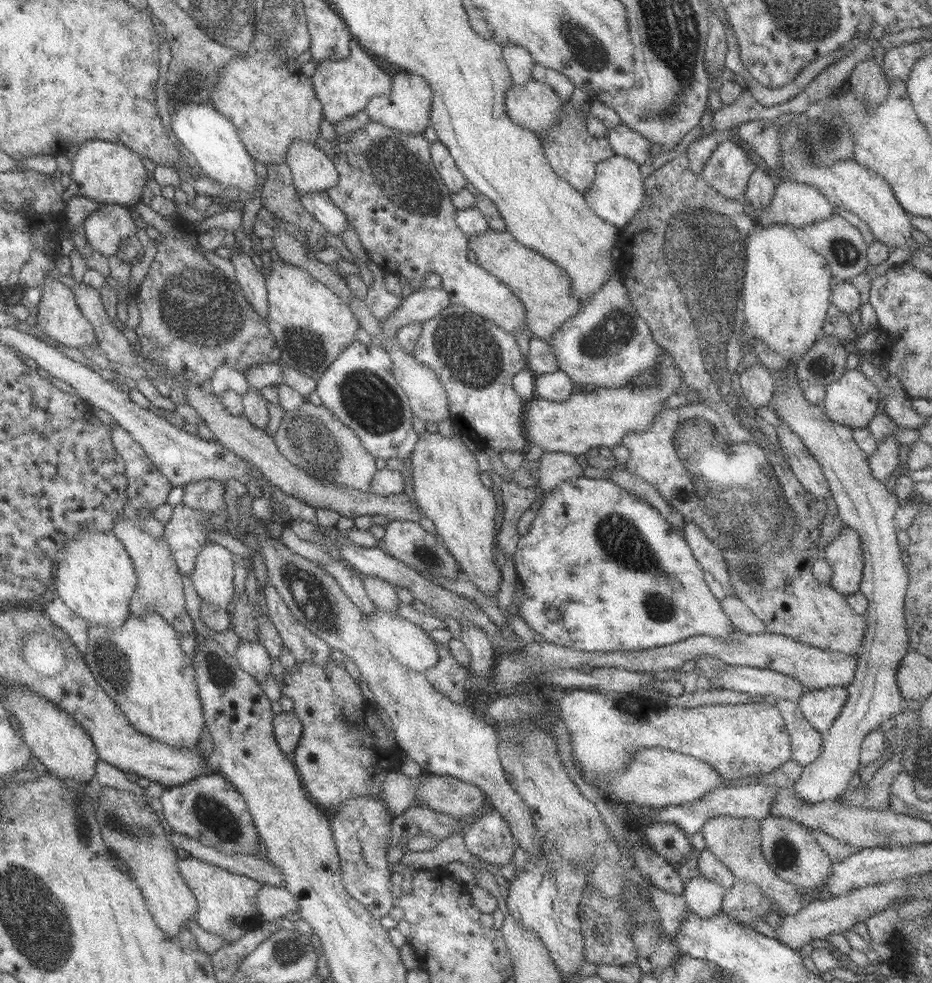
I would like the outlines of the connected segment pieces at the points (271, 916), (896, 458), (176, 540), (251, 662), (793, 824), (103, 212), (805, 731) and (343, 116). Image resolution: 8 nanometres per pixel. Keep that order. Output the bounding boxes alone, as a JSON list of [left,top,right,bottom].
[[256,885,299,921],[869,433,901,483],[164,503,231,576],[233,639,272,681],[759,815,833,890],[83,203,141,257],[777,698,824,767],[313,38,392,125]]

